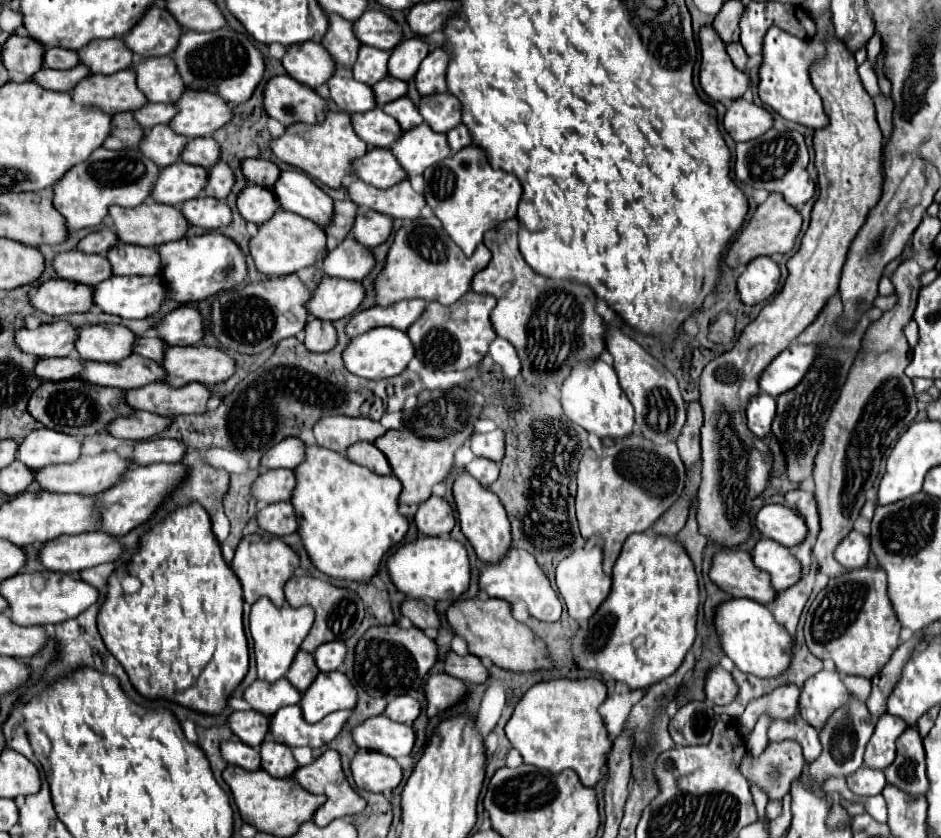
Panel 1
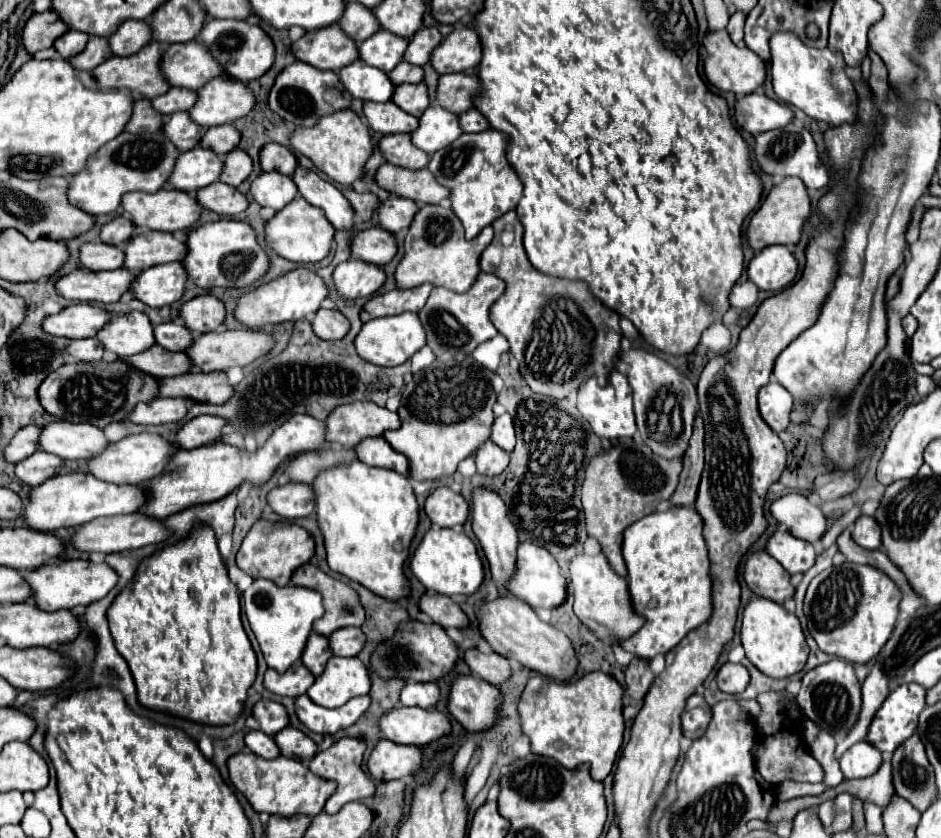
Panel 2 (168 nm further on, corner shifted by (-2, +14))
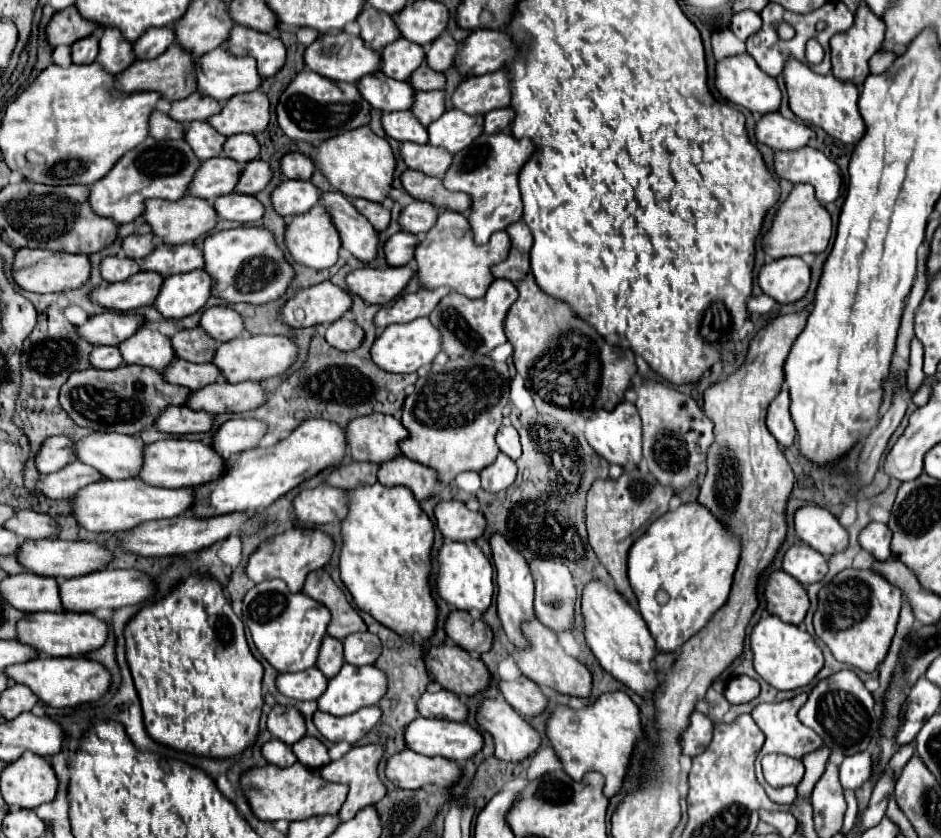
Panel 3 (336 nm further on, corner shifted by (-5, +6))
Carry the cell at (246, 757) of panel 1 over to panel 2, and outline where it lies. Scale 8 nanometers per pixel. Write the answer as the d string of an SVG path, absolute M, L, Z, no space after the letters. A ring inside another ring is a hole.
M248 731L244 741L246 741L248 751L252 751L264 759L276 759L280 755L280 749L278 749L274 737L266 735L264 731Z

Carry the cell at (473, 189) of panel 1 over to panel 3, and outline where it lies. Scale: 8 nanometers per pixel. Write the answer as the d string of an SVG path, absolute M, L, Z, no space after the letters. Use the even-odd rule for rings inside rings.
M511 133L479 135L469 147L453 155L453 163L441 177L445 189L463 191L471 197L471 211L467 215L473 241L483 245L495 231L503 231L507 225L515 223L523 215L523 203L519 193L519 169L533 155L535 145L527 139L515 139Z

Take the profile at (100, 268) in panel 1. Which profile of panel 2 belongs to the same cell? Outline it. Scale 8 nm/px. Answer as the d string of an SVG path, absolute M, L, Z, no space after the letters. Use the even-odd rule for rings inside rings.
M86 243L80 247L80 261L90 271L120 269L124 265L124 249L108 243Z

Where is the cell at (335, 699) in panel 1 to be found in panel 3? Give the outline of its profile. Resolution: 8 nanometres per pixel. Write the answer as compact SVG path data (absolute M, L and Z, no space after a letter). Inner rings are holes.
M345 663L341 671L329 679L325 693L317 699L321 711L331 715L351 715L361 707L375 705L385 695L387 677L373 665L353 667Z

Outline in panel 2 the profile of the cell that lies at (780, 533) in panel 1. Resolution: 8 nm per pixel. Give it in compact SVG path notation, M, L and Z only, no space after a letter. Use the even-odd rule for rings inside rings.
M790 493L776 499L770 505L770 511L778 523L786 525L788 531L798 539L814 543L826 531L826 517L820 507L812 505L810 499L800 493Z

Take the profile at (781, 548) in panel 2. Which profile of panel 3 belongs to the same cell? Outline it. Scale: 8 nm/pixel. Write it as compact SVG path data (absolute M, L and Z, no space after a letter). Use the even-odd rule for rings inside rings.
M791 545L783 555L783 571L793 575L801 585L809 585L825 577L827 561L807 545Z

